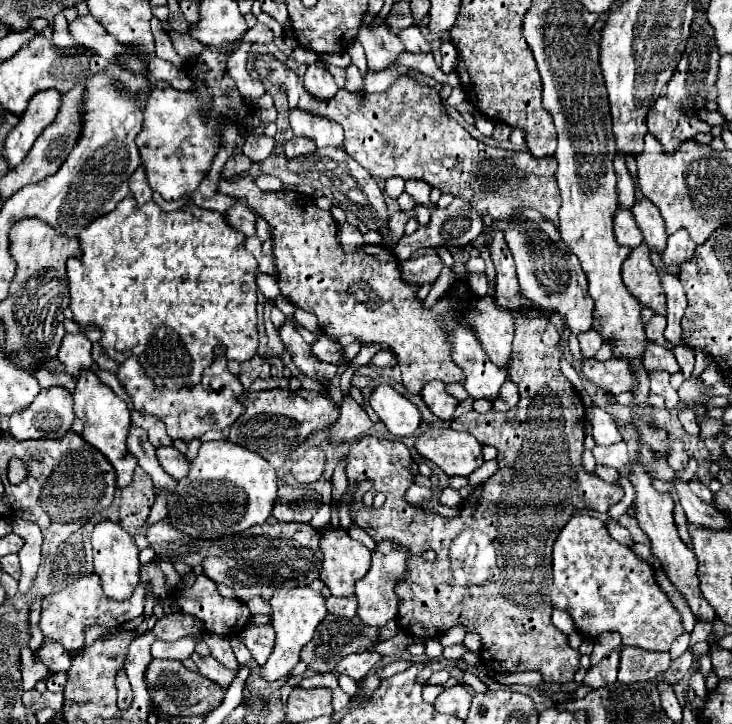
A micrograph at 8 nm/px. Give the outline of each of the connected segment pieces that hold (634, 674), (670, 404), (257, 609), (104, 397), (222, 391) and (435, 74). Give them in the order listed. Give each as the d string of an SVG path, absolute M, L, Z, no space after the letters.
M624 647L620 657L618 681L654 681L658 673L670 667L668 651L646 651L640 647Z
M664 371L650 373L650 389L652 389L652 393L662 395L666 399L666 409L668 411L672 411L678 405L678 395L670 387L670 373L664 373Z
M256 597L256 599L252 599L252 601L248 601L248 609L250 609L250 613L252 615L270 615L272 613L272 609L270 609L270 603L266 601L266 599L262 599L262 597Z
M84 369L78 377L78 385L74 391L74 413L84 423L82 437L90 445L100 449L100 453L112 463L118 475L118 487L126 487L132 481L132 475L138 463L136 463L136 457L126 447L126 435L130 429L130 413L126 409L124 399L120 399L108 385L104 385L94 371Z
M224 355L214 357L212 365L208 367L208 371L204 371L202 381L198 385L180 387L178 391L154 385L154 381L146 375L136 357L128 357L124 363L120 363L116 375L126 395L134 403L134 409L142 415L152 415L160 419L166 425L166 431L172 439L184 439L188 443L210 429L222 431L226 427L232 427L232 423L236 423L236 419L244 413L244 403L240 401L240 395L244 395L244 387L228 371Z
M404 51L397 58L397 63L400 65L406 65L408 68L417 70L424 75L432 77L440 84L449 84L452 88L459 87L461 85L460 80L455 72L445 74L437 66L434 56L431 53L410 53Z

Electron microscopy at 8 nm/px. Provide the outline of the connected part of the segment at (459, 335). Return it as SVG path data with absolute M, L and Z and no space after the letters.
M448 323L448 329L452 331L450 339L454 345L454 359L456 363L460 363L460 369L466 375L464 389L474 399L498 399L498 391L506 381L508 373L496 367L494 363L488 363L486 355L480 351L480 345L476 343L476 337L468 329L454 327L452 323Z

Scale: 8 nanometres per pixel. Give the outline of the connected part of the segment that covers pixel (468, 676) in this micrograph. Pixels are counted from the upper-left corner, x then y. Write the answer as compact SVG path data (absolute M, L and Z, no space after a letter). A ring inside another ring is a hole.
M460 669L460 671L462 671L462 679L464 679L464 685L466 685L466 687L470 687L470 689L476 691L476 693L486 691L486 685L484 685L470 669Z

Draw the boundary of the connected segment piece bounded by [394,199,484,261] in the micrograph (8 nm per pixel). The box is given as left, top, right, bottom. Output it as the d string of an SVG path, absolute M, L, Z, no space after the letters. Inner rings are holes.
M454 199L446 209L436 209L432 211L432 217L428 221L428 225L418 227L412 235L404 235L400 239L400 243L394 247L394 253L400 261L408 259L408 251L418 251L424 247L436 247L436 245L466 245L470 241L474 241L480 233L482 233L482 217L478 215L478 211L464 199Z

